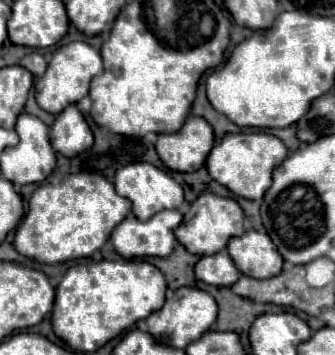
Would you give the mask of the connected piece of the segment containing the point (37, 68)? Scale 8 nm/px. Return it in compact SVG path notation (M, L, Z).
M29 53L29 55L25 55L25 57L19 61L19 65L25 67L25 69L29 69L35 77L41 77L41 75L45 73L45 67L47 67L43 55L39 55L39 53Z

